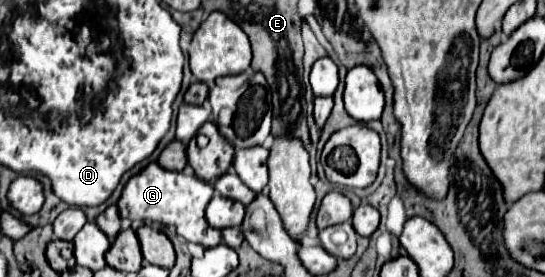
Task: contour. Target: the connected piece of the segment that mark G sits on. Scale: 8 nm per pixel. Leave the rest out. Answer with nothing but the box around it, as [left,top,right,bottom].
[117,163,221,247]

